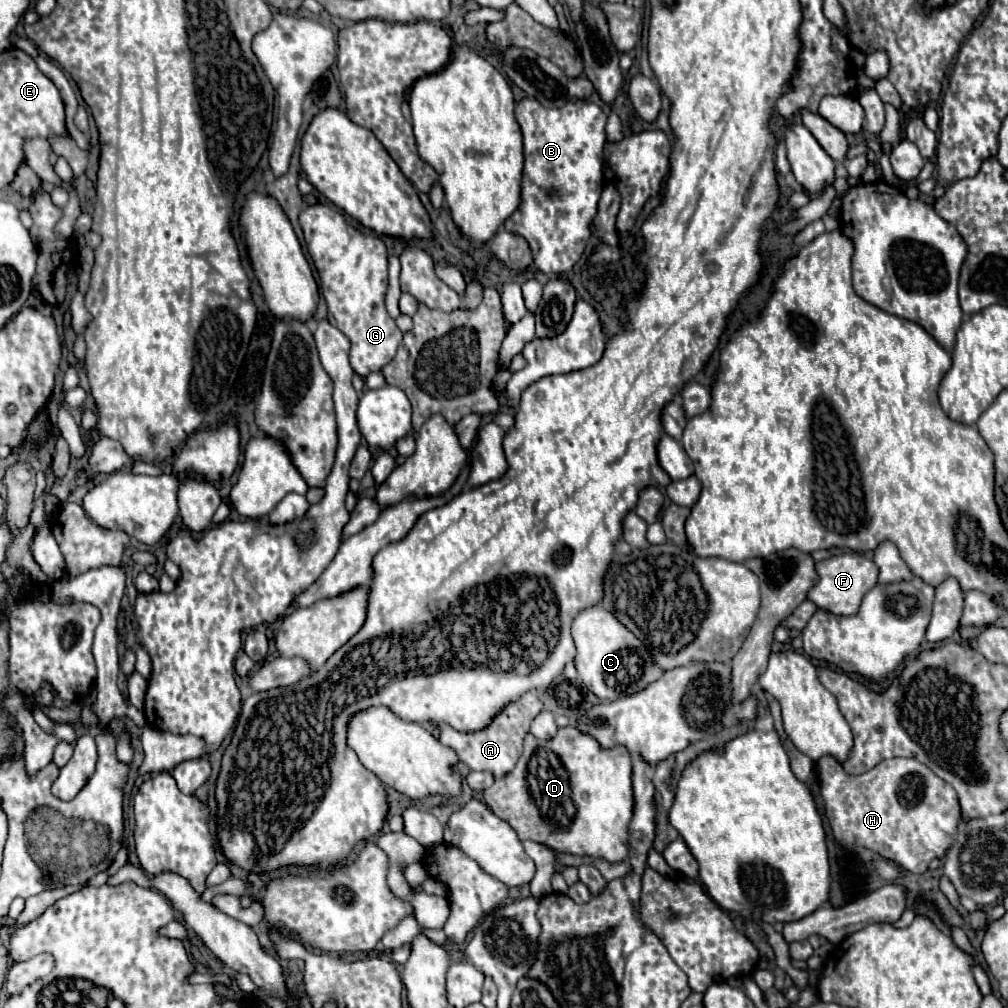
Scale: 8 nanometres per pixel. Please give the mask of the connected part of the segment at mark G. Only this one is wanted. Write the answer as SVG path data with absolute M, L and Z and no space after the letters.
M322 203L306 207L300 213L300 225L304 231L308 253L320 277L320 289L328 307L328 321L350 339L350 365L354 373L366 377L372 371L380 371L396 355L396 349L402 343L402 331L396 327L394 319L384 307L384 295L388 287L388 253L384 241L376 235L362 233L360 229L350 225L340 211Z

